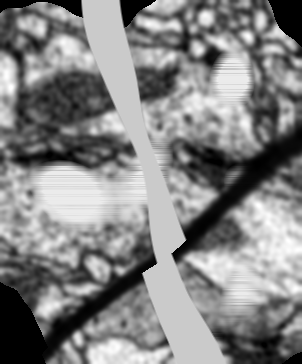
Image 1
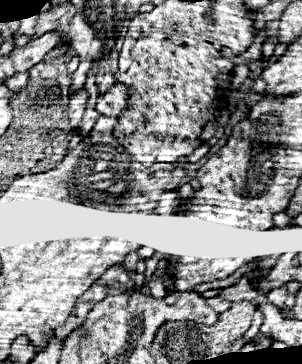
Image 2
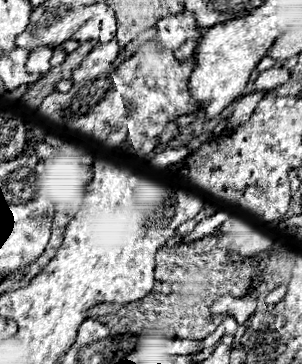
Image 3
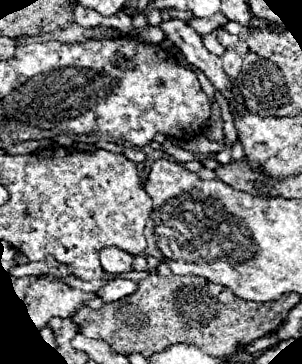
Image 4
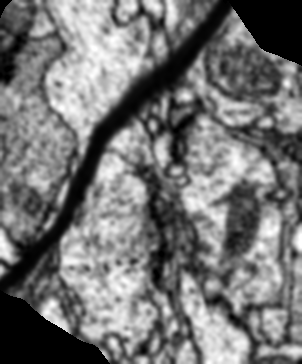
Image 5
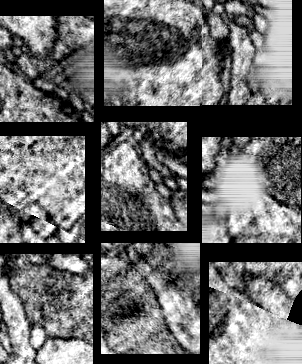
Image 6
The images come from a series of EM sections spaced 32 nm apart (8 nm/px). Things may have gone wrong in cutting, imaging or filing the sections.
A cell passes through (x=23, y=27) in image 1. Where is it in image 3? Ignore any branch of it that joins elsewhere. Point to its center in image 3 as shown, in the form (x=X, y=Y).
(x=171, y=31)

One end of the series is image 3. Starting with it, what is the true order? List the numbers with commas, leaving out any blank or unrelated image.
3, 5, 2, 1, 6, 4

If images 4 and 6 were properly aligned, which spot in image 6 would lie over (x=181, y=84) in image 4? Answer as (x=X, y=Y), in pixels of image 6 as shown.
(x=206, y=90)

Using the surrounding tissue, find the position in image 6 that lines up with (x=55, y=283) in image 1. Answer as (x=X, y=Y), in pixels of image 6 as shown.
(x=20, y=223)

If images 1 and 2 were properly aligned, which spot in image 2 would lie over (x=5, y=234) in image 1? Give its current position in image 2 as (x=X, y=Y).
(x=151, y=15)

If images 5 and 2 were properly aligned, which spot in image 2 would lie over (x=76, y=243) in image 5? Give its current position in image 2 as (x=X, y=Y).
(x=138, y=60)

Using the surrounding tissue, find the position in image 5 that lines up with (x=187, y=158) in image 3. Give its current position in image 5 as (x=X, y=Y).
(x=159, y=223)

